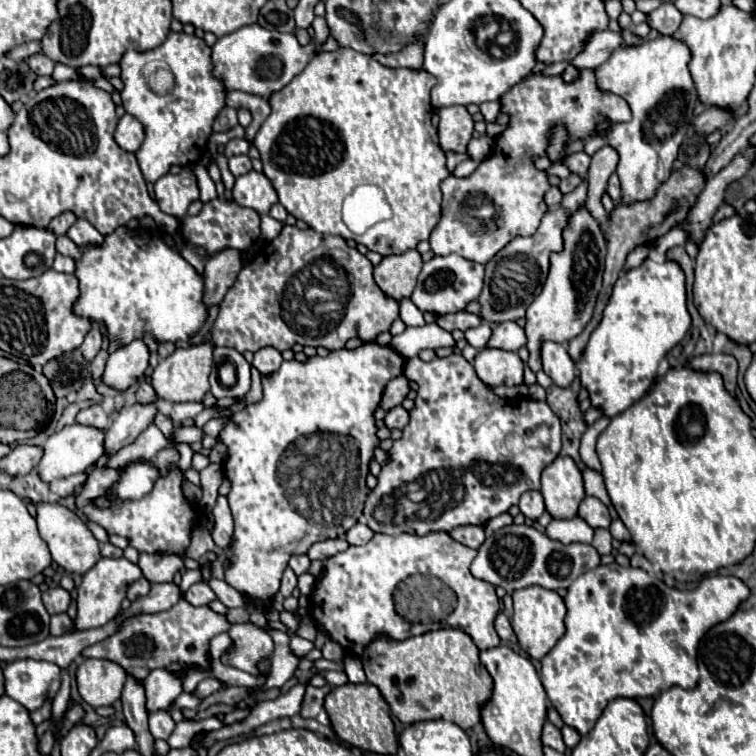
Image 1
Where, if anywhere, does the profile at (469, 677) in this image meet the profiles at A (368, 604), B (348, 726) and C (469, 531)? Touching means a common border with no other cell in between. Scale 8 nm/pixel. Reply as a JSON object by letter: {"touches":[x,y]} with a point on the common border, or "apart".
{"A":{"touches":[424,633]},"B":{"touches":[384,699]},"C":"apart"}

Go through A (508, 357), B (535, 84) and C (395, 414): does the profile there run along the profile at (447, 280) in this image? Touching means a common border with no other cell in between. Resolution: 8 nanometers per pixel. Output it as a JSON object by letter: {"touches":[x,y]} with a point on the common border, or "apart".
{"A":"apart","B":{"touches":[460,256]},"C":"apart"}

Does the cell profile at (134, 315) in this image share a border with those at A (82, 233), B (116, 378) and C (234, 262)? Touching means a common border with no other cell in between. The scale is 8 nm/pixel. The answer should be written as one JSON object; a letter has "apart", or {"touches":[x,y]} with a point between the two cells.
{"A":{"touches":[94,246]},"B":{"touches":[126,344]},"C":{"touches":[202,294]}}

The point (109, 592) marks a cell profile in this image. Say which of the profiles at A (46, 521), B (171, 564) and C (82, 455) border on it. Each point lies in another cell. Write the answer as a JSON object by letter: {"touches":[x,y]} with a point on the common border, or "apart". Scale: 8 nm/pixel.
{"A":{"touches":[92,566]},"B":{"touches":[140,569]},"C":"apart"}

